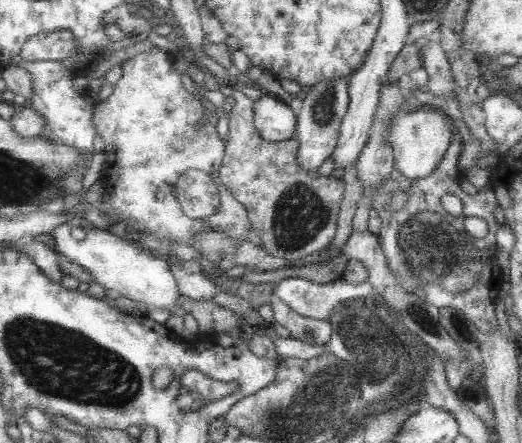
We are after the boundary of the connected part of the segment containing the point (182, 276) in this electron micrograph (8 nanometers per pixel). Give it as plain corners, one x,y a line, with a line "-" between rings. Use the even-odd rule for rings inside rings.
183,264
171,265
172,273
175,274
176,280
180,284
180,292
183,297
191,300
209,300
215,296
220,289
215,286
216,282
209,278
206,270
197,274
187,274
183,270

